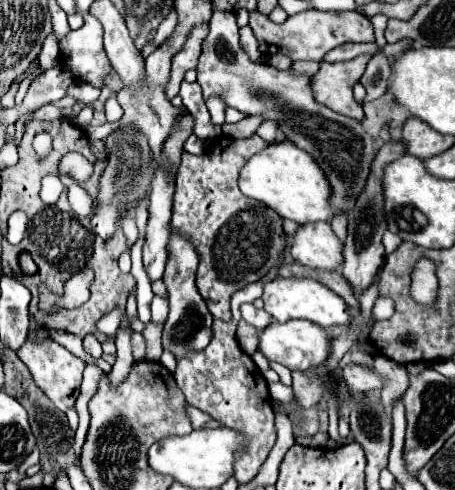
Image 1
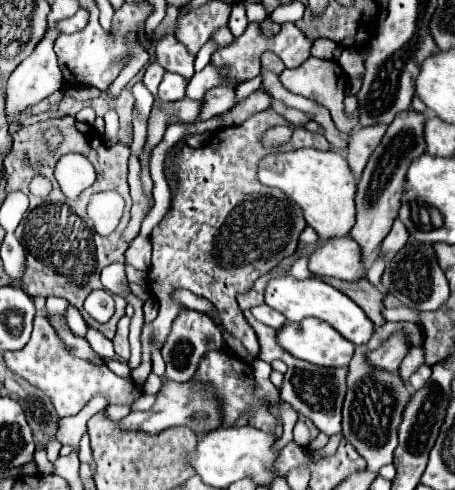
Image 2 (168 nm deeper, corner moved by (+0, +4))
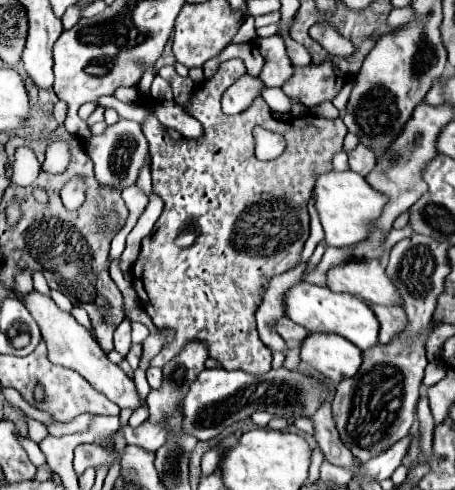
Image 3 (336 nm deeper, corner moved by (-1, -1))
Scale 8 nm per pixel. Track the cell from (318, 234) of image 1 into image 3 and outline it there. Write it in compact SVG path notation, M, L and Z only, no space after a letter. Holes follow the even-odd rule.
M351 260L329 270L327 278L327 286L333 292L361 296L363 300L381 306L403 306L397 286L389 282L385 266L379 260Z

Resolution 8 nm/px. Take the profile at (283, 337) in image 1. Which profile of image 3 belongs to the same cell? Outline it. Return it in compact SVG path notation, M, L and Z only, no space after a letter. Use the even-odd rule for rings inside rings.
M309 334L301 342L301 360L333 384L351 378L361 366L361 350L337 334Z

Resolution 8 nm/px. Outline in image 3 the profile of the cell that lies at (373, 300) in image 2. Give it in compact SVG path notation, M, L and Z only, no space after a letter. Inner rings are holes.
M369 304L373 308L373 312L377 314L379 322L381 322L381 332L379 332L379 342L381 344L389 344L397 334L401 334L407 326L407 314L401 306L375 306Z

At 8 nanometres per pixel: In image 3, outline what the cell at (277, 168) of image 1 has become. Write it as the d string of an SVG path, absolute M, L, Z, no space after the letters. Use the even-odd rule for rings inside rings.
M353 170L347 172L327 172L317 176L315 188L315 206L325 230L325 244L327 246L353 246L357 242L363 242L369 236L369 230L377 218L381 218L381 210L385 208L387 198L373 190L363 176L359 176Z

